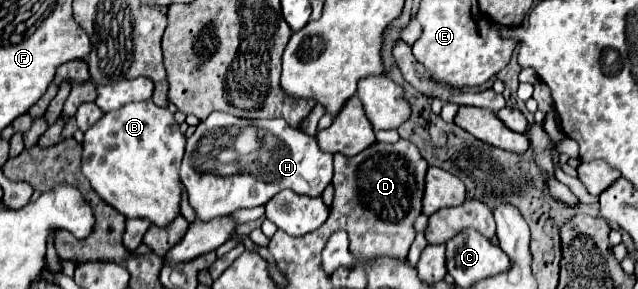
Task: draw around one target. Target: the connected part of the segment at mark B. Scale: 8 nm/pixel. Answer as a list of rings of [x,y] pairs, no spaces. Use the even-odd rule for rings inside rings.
[[[152,100],[130,102],[104,114],[84,132],[82,174],[104,202],[126,218],[150,218],[152,224],[166,226],[180,212],[178,168],[184,144],[186,138],[168,108],[156,106]]]

